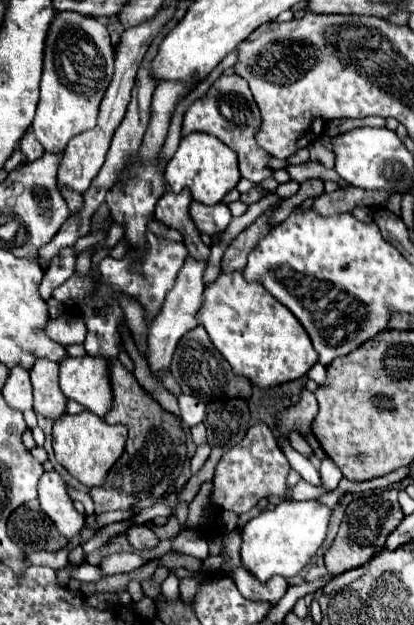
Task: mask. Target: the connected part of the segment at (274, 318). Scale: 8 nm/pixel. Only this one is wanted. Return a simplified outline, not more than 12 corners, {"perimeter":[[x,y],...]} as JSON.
{"perimeter":[[221,272],[197,320],[259,388],[317,362],[301,322],[261,284]]}

